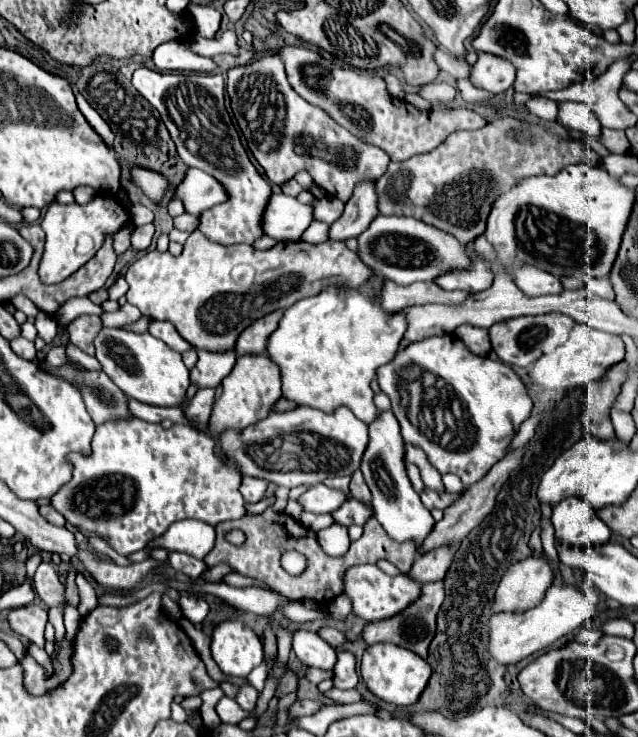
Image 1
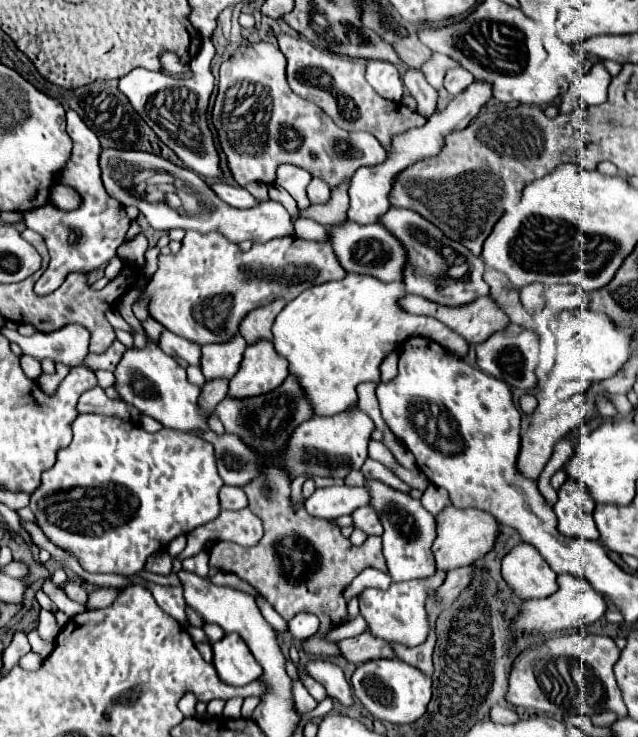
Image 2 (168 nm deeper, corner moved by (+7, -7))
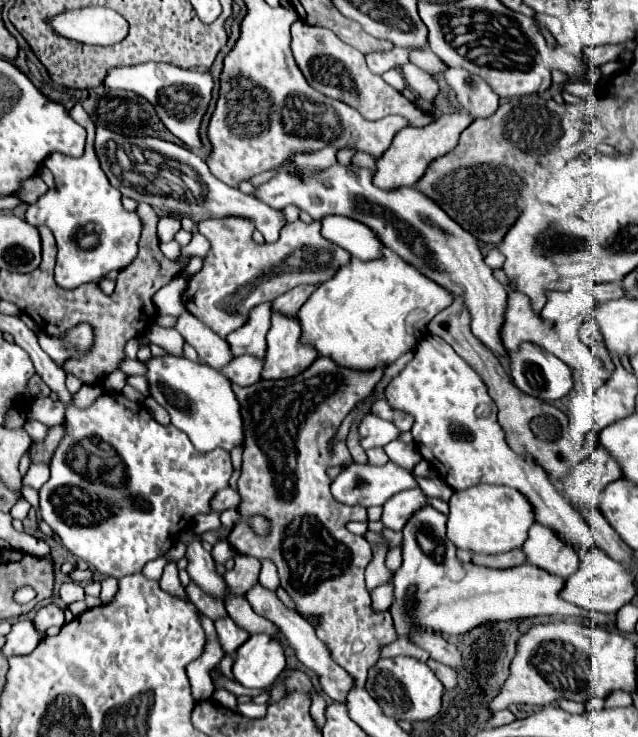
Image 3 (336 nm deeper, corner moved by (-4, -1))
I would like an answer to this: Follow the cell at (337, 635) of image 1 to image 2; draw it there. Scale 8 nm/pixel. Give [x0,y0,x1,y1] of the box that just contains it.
[338,632,394,664]

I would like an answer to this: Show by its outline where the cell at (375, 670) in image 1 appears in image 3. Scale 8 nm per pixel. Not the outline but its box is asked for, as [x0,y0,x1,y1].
[365,658,443,720]

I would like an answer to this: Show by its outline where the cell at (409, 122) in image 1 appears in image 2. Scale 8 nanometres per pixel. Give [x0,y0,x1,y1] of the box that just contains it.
[278,34,426,152]

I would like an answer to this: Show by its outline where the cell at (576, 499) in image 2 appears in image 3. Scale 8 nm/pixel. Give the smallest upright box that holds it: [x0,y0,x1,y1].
[563,444,621,508]

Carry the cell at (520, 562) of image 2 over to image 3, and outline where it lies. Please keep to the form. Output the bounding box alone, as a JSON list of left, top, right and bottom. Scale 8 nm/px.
[523,522,581,578]

